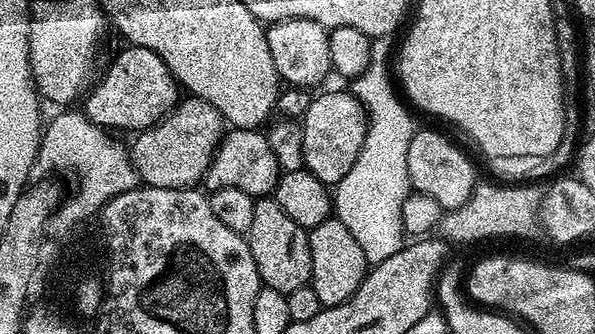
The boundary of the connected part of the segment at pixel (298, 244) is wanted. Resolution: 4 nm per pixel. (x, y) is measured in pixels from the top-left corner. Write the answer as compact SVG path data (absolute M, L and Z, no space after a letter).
M272 198L254 199L255 215L247 233L251 258L259 270L264 287L288 294L291 290L306 287L313 279L311 246L306 228L299 226L283 211L283 206Z

